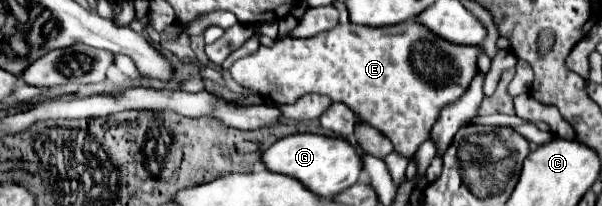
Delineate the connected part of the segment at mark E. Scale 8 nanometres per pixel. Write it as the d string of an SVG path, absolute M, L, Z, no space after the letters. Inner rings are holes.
M417 20L377 28L349 22L313 38L285 38L277 40L269 48L261 46L255 54L237 60L231 66L231 76L237 84L263 96L275 106L293 104L311 92L329 96L333 102L345 102L367 124L387 136L397 154L413 158L417 148L429 138L429 130L433 128L433 122L437 122L437 114L449 106L449 102L457 102L457 98L461 98L461 94L469 88L473 74L477 74L477 58L481 52L483 46L457 46L453 42L445 42L445 38L437 38L437 34L433 34L427 26L421 26Z

